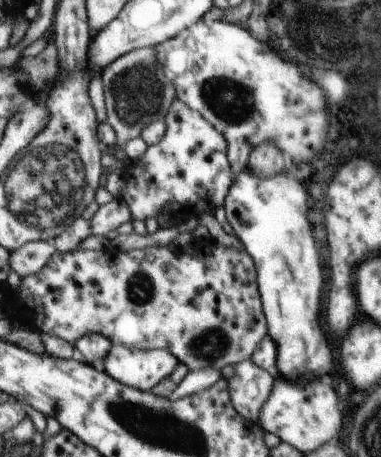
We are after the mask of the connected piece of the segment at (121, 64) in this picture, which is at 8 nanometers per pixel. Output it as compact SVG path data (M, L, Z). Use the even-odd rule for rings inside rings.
M155 46L136 49L110 63L101 74L107 112L106 122L114 129L117 149L142 136L144 127L166 120L172 104L178 97L175 86L163 71Z

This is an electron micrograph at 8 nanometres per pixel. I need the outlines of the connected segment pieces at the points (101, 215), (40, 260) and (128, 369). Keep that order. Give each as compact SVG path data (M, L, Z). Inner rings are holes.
M113 198L108 204L99 206L90 222L91 234L106 236L108 232L130 220L130 211L130 207L122 198Z
M49 240L29 242L10 252L9 265L12 271L25 279L40 272L56 251Z
M112 345L102 363L104 372L112 378L141 391L151 391L178 366L178 360L170 351L138 350L124 345Z

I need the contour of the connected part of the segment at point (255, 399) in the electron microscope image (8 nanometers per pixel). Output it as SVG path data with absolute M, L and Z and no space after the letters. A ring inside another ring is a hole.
M250 359L235 364L235 375L228 379L231 401L235 409L243 417L255 423L259 422L259 414L268 400L275 378L260 368Z

